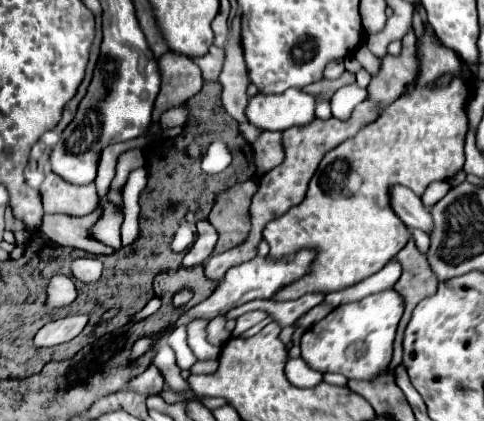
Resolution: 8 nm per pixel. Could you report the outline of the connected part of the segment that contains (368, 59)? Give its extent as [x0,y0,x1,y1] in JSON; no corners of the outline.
[355,46,381,74]

